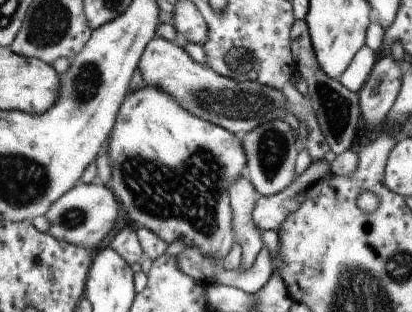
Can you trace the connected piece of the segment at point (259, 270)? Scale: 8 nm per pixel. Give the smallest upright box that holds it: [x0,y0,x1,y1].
[210,247,272,295]

